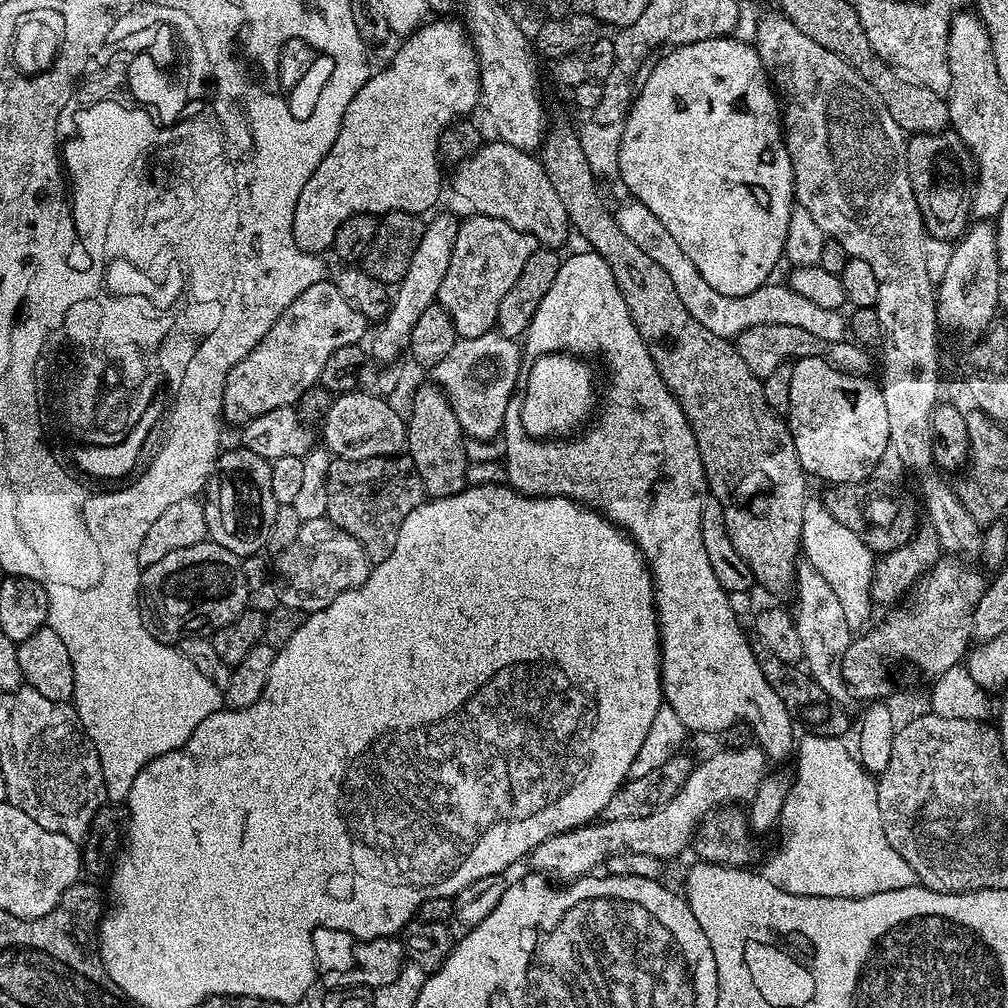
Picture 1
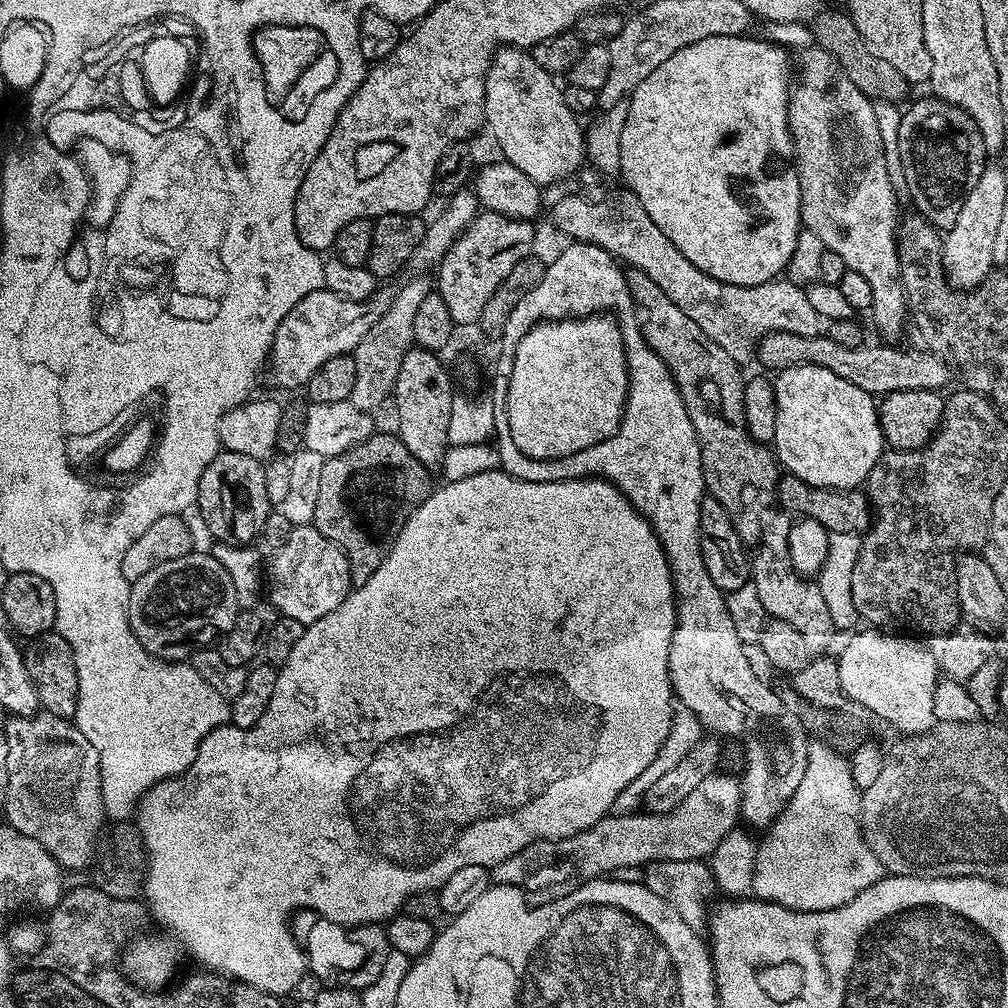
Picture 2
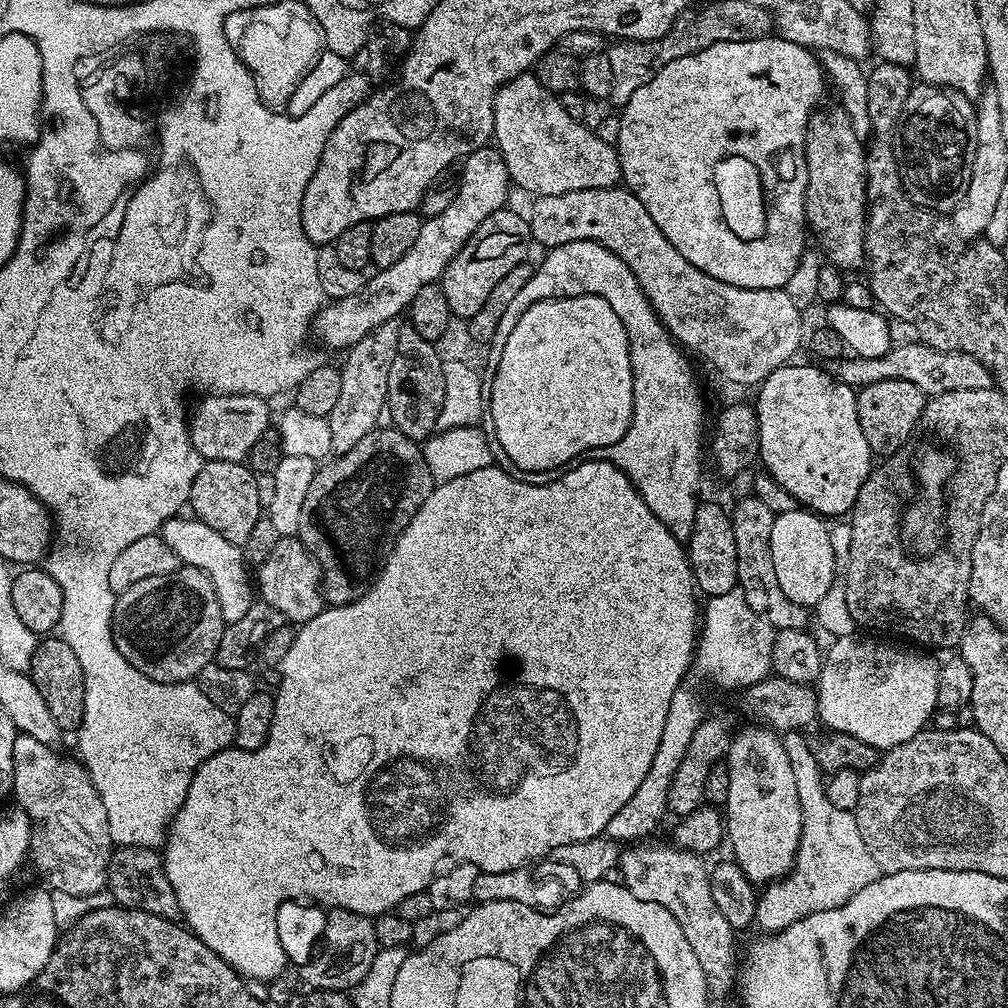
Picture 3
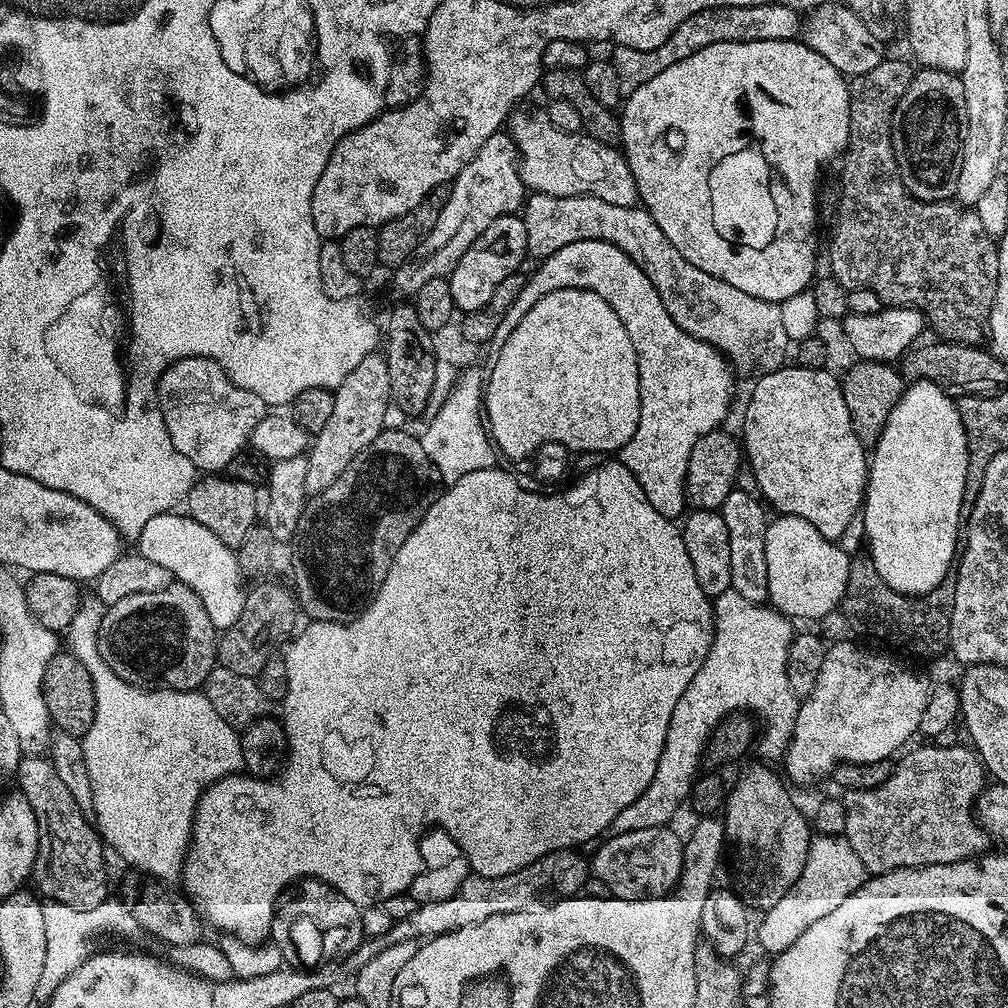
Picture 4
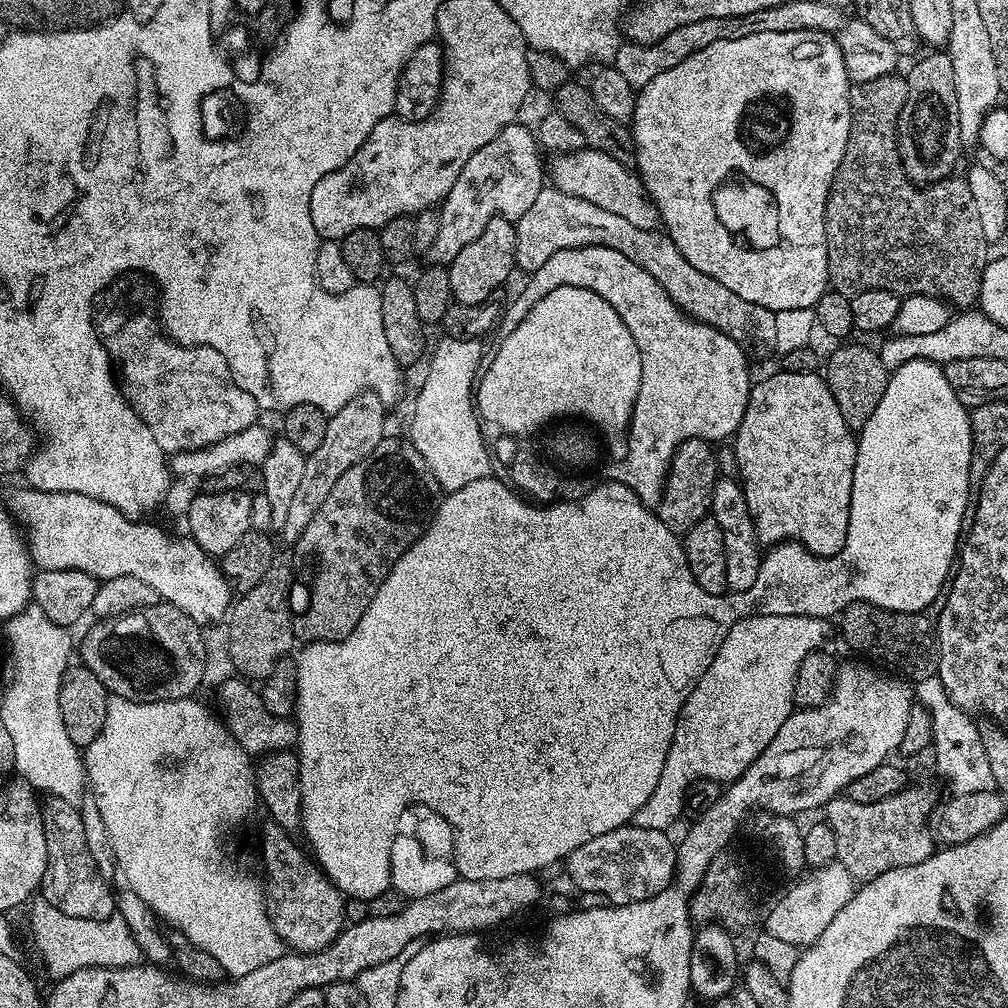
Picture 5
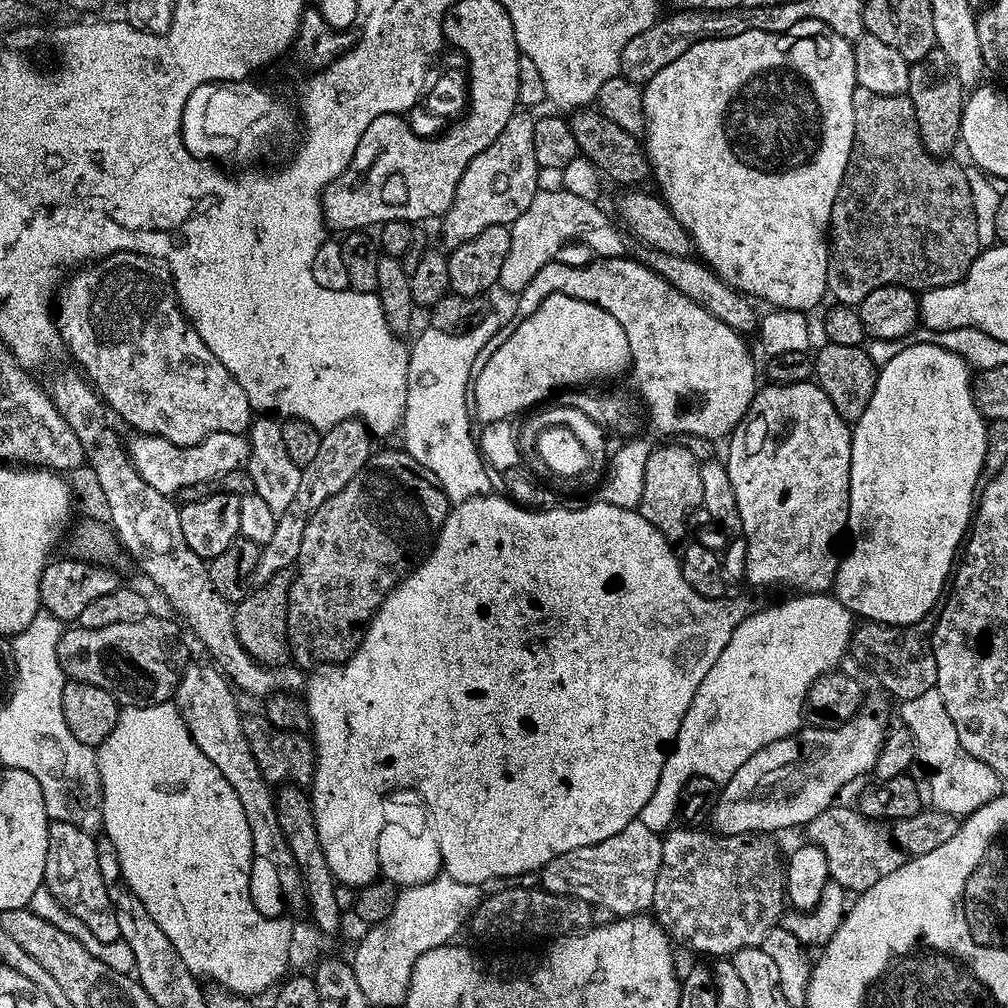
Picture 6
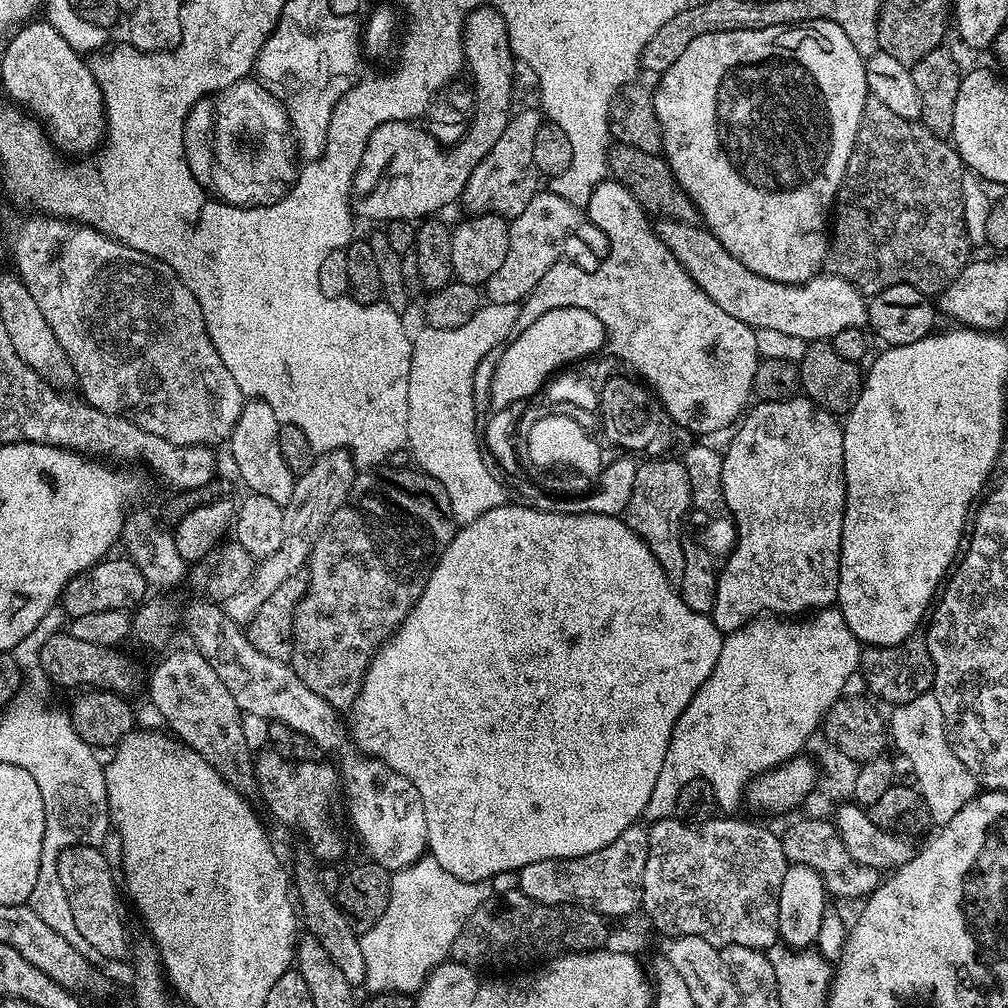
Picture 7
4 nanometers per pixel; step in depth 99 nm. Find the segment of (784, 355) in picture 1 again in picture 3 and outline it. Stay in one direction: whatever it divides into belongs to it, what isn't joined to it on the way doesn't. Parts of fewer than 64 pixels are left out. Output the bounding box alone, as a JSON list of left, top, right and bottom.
[834,342,993,397]

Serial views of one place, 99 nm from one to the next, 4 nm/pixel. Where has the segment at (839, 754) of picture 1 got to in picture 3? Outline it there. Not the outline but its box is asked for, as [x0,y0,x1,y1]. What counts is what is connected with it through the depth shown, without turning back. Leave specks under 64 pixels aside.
[754,731,882,934]

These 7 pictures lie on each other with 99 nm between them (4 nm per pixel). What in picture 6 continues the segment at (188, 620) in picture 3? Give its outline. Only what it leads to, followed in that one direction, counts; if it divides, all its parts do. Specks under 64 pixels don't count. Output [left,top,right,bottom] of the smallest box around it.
[58,614,186,708]

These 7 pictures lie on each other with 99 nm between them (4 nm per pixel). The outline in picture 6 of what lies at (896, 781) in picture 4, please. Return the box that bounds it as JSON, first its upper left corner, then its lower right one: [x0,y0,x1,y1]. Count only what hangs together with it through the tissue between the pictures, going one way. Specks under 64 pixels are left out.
[806,806,906,894]

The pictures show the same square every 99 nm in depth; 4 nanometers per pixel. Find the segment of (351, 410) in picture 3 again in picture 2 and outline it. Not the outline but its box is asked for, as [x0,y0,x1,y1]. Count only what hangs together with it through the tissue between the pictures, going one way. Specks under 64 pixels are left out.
[351,274,434,413]

